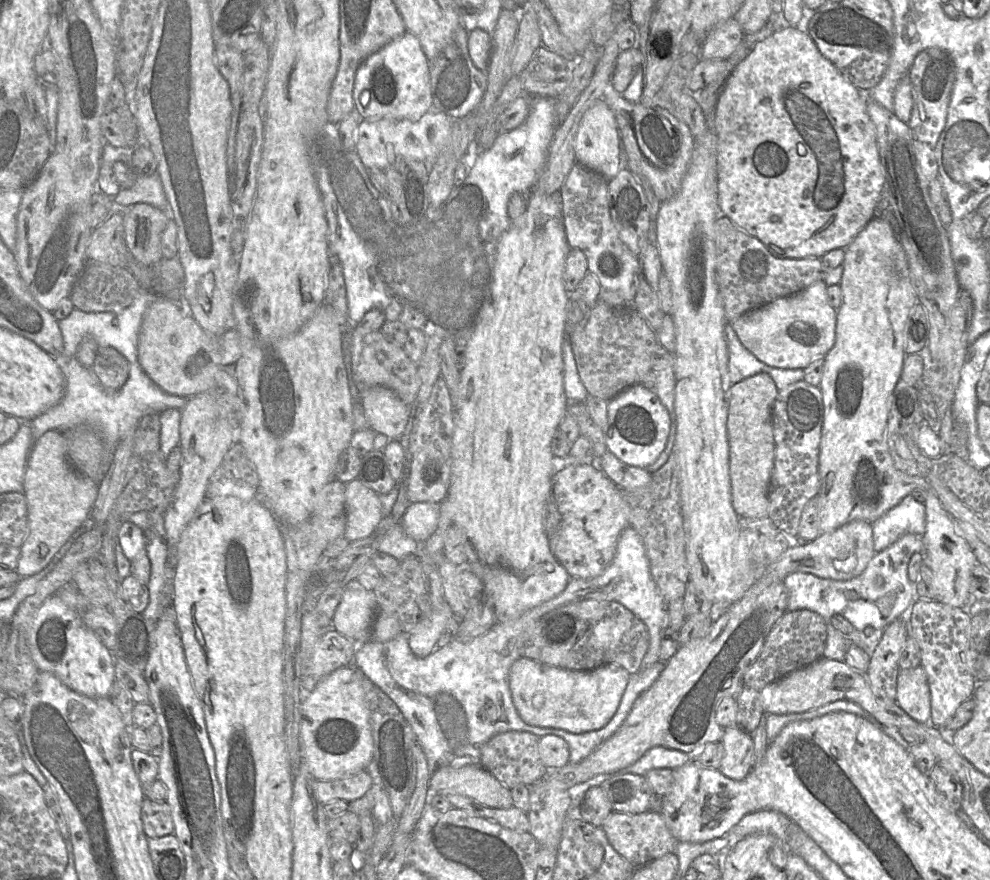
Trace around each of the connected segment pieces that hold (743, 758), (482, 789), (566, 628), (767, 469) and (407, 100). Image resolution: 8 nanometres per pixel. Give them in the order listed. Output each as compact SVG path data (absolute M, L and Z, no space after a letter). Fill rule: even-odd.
M739 726L724 728L720 742L724 756L718 770L727 778L743 780L754 766L754 747L752 734Z
M481 766L438 767L429 777L427 792L429 796L434 796L441 790L471 797L491 808L513 806L510 789Z
M586 599L553 608L540 616L524 644L521 658L573 671L617 664L630 675L641 669L649 647L646 625L615 601Z
M763 372L731 385L726 393L731 498L740 518L760 519L768 516L775 455L771 412L777 393L774 381Z
M405 32L362 63L355 76L353 101L355 110L366 120L387 117L415 121L431 111L428 58L414 34Z

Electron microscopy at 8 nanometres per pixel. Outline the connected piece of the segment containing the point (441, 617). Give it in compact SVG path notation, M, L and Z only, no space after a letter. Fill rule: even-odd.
M448 602L432 607L428 616L422 617L416 626L408 633L408 643L413 654L425 658L436 648L439 637L445 633L447 621L455 617Z

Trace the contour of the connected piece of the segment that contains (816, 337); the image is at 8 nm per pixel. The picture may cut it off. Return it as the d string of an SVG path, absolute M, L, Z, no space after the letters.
M823 280L802 291L764 305L733 320L742 345L762 363L780 369L805 369L812 360L824 358L835 342L836 311L827 303Z

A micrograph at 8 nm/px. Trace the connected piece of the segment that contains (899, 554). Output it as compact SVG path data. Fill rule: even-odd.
M907 533L886 549L877 552L865 570L857 577L846 581L823 579L812 574L795 572L784 579L788 593L787 611L809 610L819 614L826 622L827 639L823 656L844 661L849 642L830 623L833 615L843 616L858 631L871 626L884 630L894 620L906 617L915 600L915 584L908 578L908 564L913 554L921 548L923 536ZM883 579L882 585L875 580Z

